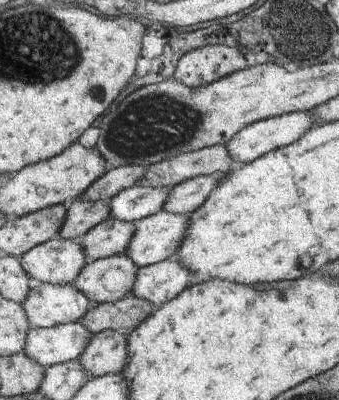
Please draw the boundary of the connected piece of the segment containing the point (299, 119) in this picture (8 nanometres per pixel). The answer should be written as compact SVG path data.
M295 111L245 126L225 146L235 162L253 162L279 147L295 142L315 126L310 111Z

